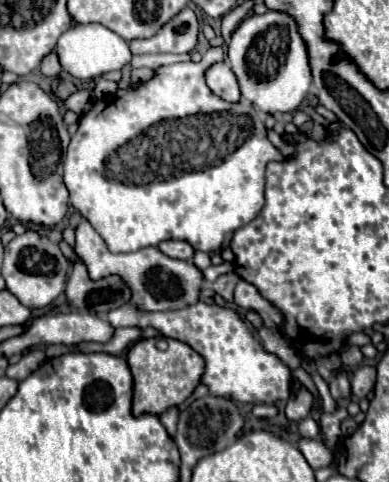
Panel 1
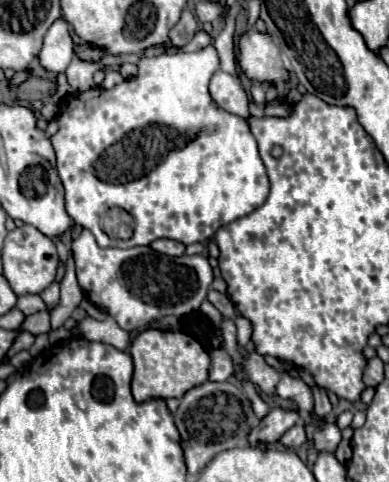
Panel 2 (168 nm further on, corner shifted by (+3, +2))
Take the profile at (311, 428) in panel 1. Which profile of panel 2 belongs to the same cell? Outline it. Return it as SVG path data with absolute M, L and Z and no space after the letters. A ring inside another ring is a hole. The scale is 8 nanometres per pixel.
M302 424L292 426L292 428L280 438L280 442L282 442L286 448L298 448L298 446L302 446L302 444L306 442L306 430L304 430L304 426L302 426Z

